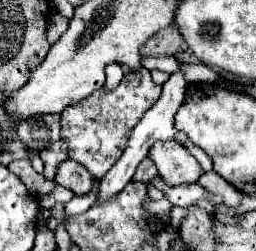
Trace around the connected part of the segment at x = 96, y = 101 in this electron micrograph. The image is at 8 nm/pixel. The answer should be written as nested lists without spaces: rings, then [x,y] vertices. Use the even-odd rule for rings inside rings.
[[[142,67],[138,71],[126,73],[114,91],[100,89],[76,105],[66,107],[60,113],[60,137],[68,143],[68,157],[82,163],[92,173],[92,177],[104,177],[122,155],[134,123],[138,123],[138,119],[142,119],[142,115],[158,101],[160,91],[162,87],[152,81],[150,71]]]

